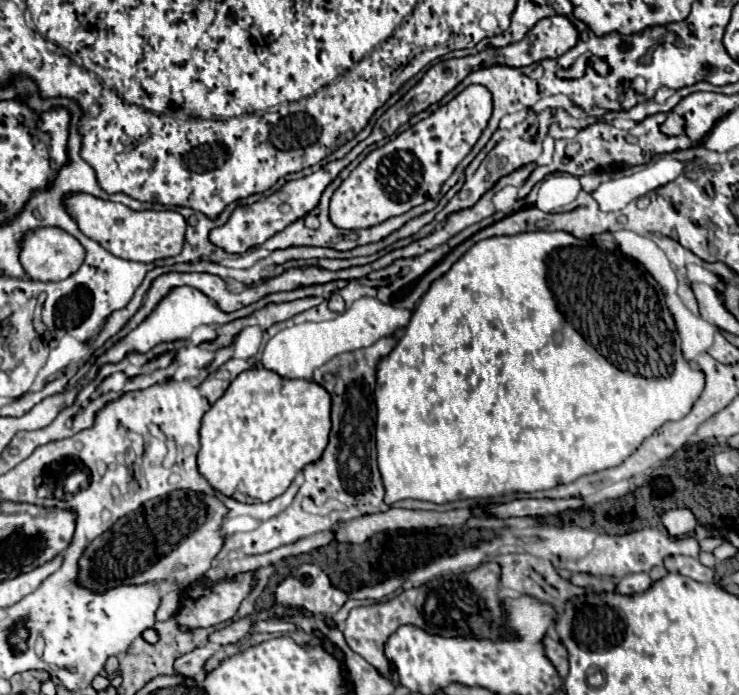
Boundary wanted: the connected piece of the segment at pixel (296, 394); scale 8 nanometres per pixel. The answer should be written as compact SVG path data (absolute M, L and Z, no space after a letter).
M250 368L236 376L224 396L204 414L200 428L200 474L224 496L232 496L246 504L270 502L280 496L294 476L310 462L316 462L330 434L330 394L312 380L288 380L266 368Z

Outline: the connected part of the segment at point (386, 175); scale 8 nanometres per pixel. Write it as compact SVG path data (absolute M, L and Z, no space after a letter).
M470 84L464 88L458 96L454 96L450 102L434 110L428 118L420 120L418 124L410 126L408 130L400 132L394 140L386 142L384 146L372 150L352 172L350 176L340 184L340 188L330 198L330 220L338 228L344 230L358 230L358 228L370 228L380 222L384 222L390 216L398 216L408 212L410 208L426 202L428 198L436 198L442 184L450 178L454 168L462 162L462 158L472 150L476 140L480 138L482 130L486 128L492 114L492 94L488 88L480 84Z

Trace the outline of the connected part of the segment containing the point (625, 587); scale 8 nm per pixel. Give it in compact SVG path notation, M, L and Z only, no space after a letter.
M636 572L636 574L628 574L628 576L620 578L616 584L616 590L620 594L638 594L638 592L644 592L650 584L652 584L652 580L646 572Z

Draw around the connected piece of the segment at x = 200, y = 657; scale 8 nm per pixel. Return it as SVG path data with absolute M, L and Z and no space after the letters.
M198 646L194 648L190 654L184 654L180 656L176 662L174 662L174 668L182 674L182 676L196 676L202 672L206 660L214 654L214 648L212 646Z

